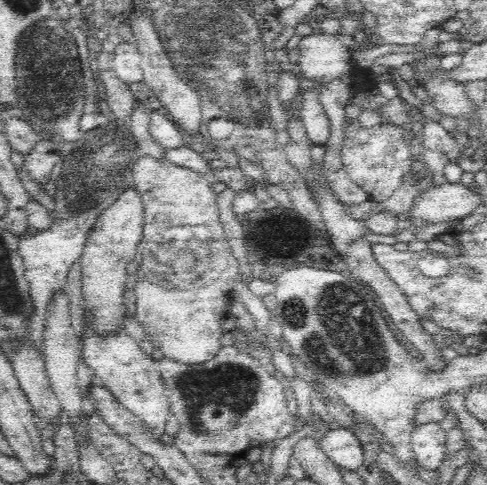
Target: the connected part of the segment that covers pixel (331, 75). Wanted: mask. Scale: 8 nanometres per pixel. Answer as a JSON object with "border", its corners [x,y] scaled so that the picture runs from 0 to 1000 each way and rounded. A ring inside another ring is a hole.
{"border":[[[690,72],[622,76],[612,89],[614,122],[608,144],[657,171],[692,163],[721,148],[721,111]]]}

